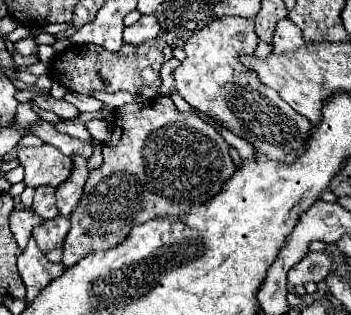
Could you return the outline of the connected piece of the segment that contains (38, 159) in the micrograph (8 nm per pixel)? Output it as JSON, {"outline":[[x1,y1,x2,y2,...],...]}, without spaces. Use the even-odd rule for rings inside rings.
{"outline":[[41,144,37,148,19,148,17,158,25,168,23,182,31,188,37,188,41,184,59,186,73,168,71,158,49,144]]}

